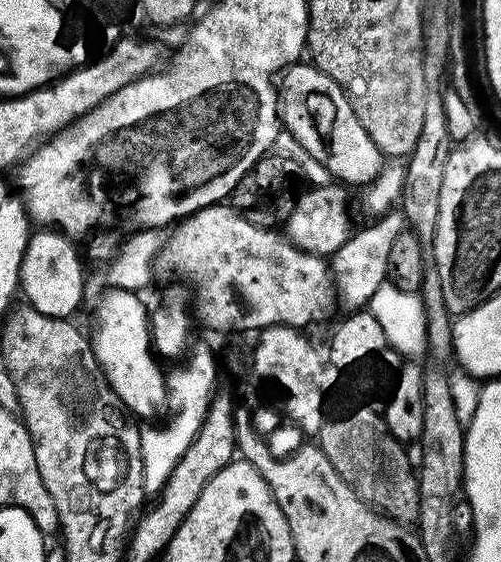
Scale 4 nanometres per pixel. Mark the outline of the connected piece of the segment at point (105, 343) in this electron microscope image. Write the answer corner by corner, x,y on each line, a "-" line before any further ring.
110,288
107,293
103,294
101,297
101,306
97,309
97,337
95,336
95,348
97,350
97,362
101,364
101,369
105,373
105,378
111,382
113,389
117,392
117,396
121,398
126,410
130,414
138,413
139,416
145,417
144,419
152,418
154,415
152,413
157,413
166,408
167,405
167,377
166,374
161,374
161,369
157,366
158,358
155,356
155,348
154,348
154,338
151,336
151,313
148,313
145,310
145,305
140,301
138,294
131,290
123,290

